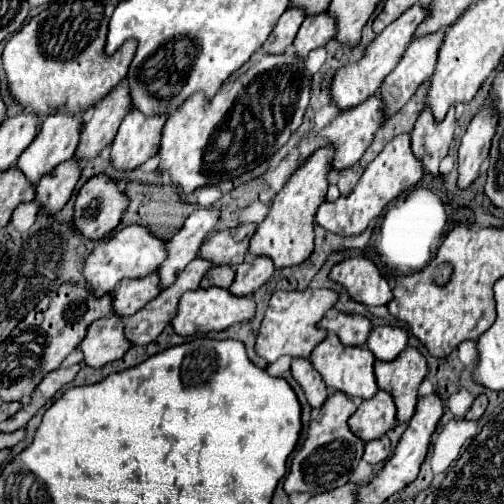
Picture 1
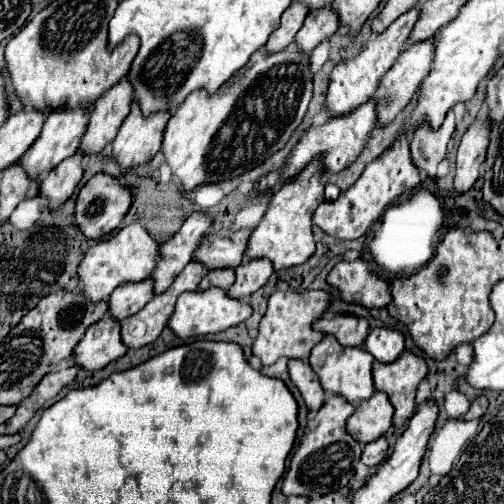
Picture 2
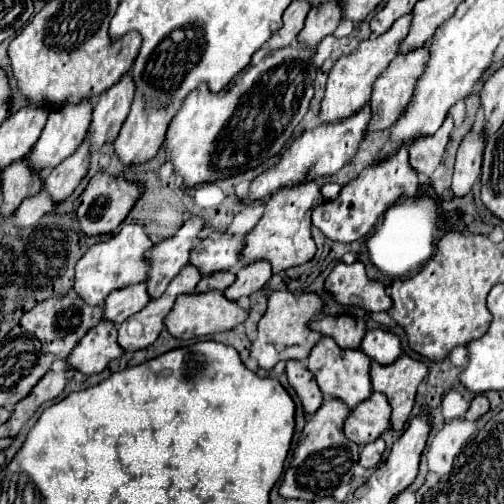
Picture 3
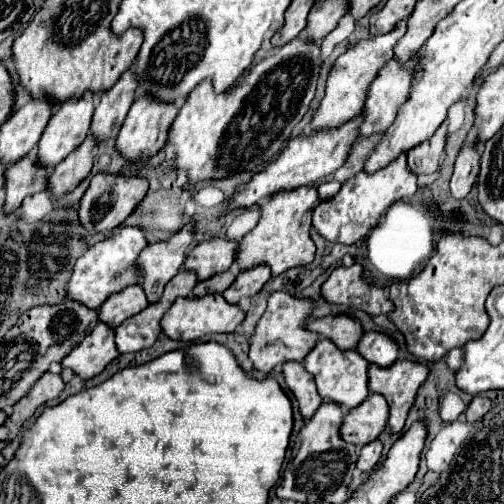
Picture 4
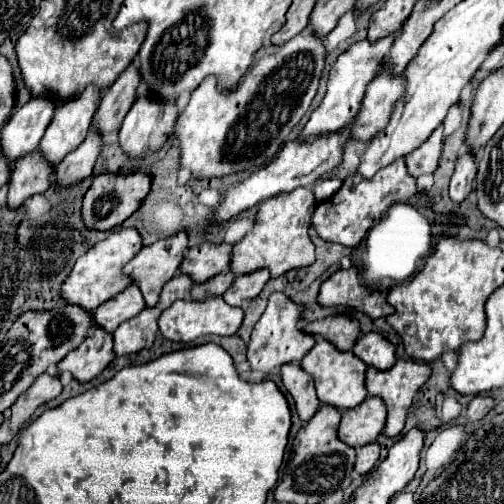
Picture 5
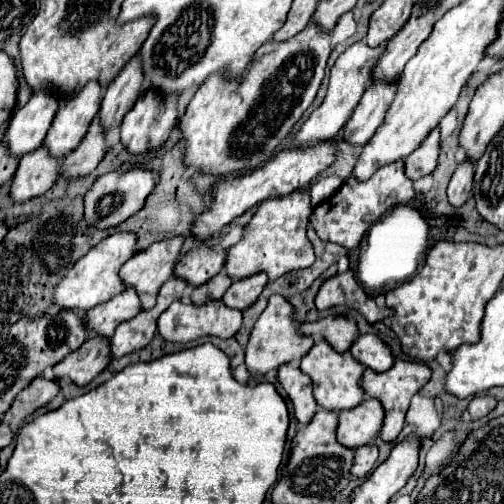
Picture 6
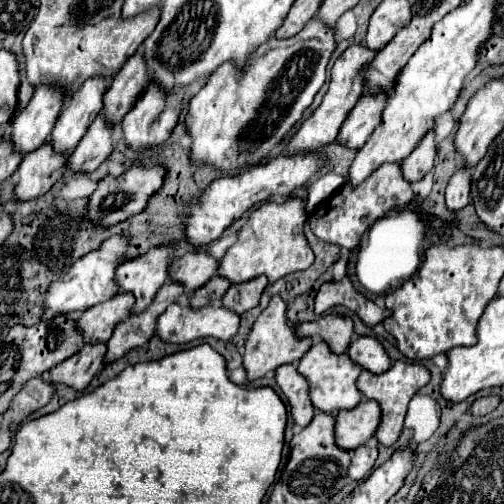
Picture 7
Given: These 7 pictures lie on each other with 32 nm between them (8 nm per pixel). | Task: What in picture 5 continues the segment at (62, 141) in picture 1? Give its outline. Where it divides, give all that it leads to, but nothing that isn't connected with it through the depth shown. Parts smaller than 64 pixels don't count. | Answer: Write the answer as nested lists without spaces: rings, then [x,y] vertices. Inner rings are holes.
[[[90,84],[88,88],[84,88],[84,92],[80,92],[80,96],[58,104],[54,120],[50,122],[40,142],[42,154],[52,164],[58,164],[68,152],[76,150],[78,144],[82,144],[86,132],[90,130],[92,116],[98,110],[98,100],[100,88]]]

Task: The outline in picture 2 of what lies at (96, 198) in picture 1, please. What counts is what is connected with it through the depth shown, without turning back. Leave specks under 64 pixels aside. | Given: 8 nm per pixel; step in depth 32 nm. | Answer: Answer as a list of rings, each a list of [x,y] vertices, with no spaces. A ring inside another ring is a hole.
[[[96,174],[88,180],[88,184],[80,190],[76,200],[76,224],[84,232],[86,238],[102,238],[104,234],[110,234],[116,230],[126,216],[128,208],[132,204],[132,188],[124,186],[118,178],[112,178],[110,174]]]

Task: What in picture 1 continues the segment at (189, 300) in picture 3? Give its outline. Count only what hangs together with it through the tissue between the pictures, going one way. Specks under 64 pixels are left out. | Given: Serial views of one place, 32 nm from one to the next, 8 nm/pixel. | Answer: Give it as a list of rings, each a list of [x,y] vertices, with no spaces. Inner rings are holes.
[[[208,288],[208,290],[192,290],[192,292],[184,292],[180,302],[178,302],[178,312],[176,316],[172,318],[172,328],[176,334],[180,336],[192,336],[192,334],[198,334],[198,332],[220,332],[220,330],[226,330],[230,328],[232,324],[238,324],[238,322],[246,322],[254,316],[254,308],[256,304],[252,304],[252,298],[238,298],[238,296],[232,296],[228,290],[222,290],[222,288]]]

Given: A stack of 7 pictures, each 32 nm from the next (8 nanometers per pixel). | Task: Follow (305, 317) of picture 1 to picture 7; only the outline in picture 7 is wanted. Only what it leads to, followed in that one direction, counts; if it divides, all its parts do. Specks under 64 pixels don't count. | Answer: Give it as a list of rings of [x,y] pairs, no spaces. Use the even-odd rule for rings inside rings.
[[[278,298],[270,300],[270,306],[258,316],[258,320],[254,322],[246,344],[244,344],[244,370],[248,380],[258,380],[260,376],[264,376],[268,370],[276,370],[282,364],[296,364],[312,346],[310,338],[296,338],[294,328],[286,324],[286,304]]]

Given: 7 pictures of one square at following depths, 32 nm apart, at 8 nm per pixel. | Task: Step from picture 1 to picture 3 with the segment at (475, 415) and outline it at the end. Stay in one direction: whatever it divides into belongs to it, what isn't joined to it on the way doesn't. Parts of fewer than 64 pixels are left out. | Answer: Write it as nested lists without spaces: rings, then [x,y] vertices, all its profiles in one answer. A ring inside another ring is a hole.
[[[478,394],[478,396],[474,396],[474,400],[470,402],[470,408],[468,408],[468,412],[466,412],[466,420],[478,420],[480,416],[484,416],[486,412],[488,412],[488,408],[490,408],[490,402],[488,402],[488,398],[486,396],[482,396],[482,394]]]

